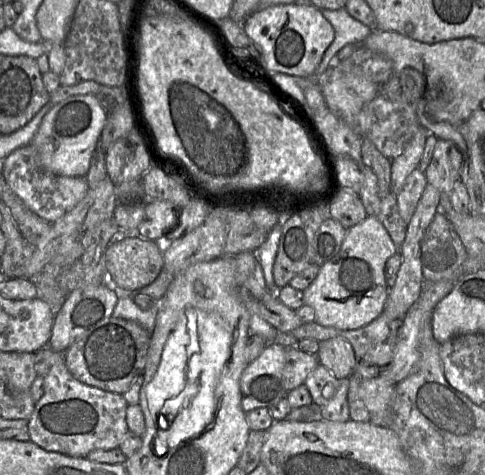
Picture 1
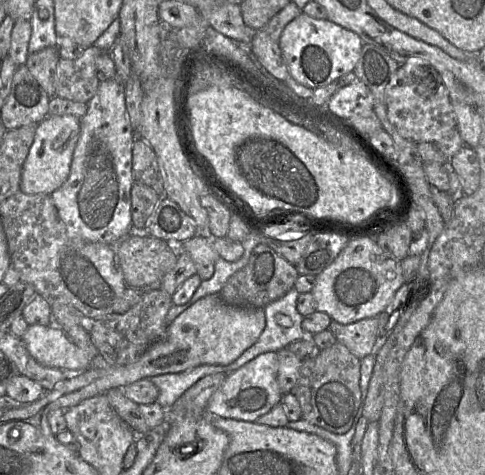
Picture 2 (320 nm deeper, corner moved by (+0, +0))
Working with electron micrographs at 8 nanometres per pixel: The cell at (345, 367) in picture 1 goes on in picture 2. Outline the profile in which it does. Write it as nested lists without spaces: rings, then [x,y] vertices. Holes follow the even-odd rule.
[[[365,318],[357,322],[343,325],[331,321],[328,330],[358,359],[373,354],[377,348],[378,318]]]

